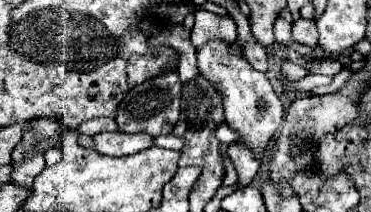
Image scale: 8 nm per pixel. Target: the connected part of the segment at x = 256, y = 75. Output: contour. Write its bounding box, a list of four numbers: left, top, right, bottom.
[198,40,284,162]

